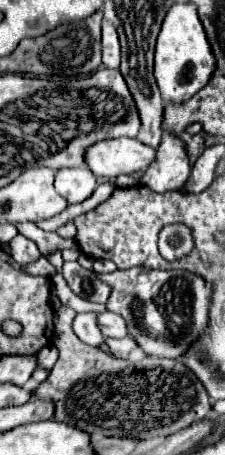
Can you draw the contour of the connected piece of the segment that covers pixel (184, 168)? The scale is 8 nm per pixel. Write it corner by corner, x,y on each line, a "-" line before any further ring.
173,133
163,138
156,154
156,167
149,167
140,182
160,193
184,189
190,177
186,143

